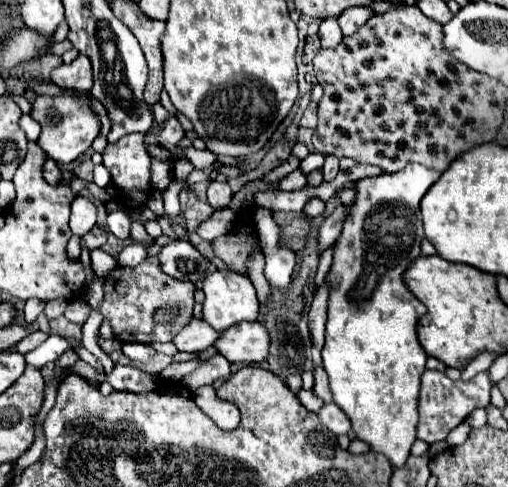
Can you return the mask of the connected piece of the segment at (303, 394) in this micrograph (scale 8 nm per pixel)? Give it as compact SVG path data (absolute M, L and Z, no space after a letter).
M300 390L296 396L304 402L304 406L306 406L310 412L318 412L318 410L320 410L320 406L324 404L320 398L312 396L312 392L306 392L306 390Z

